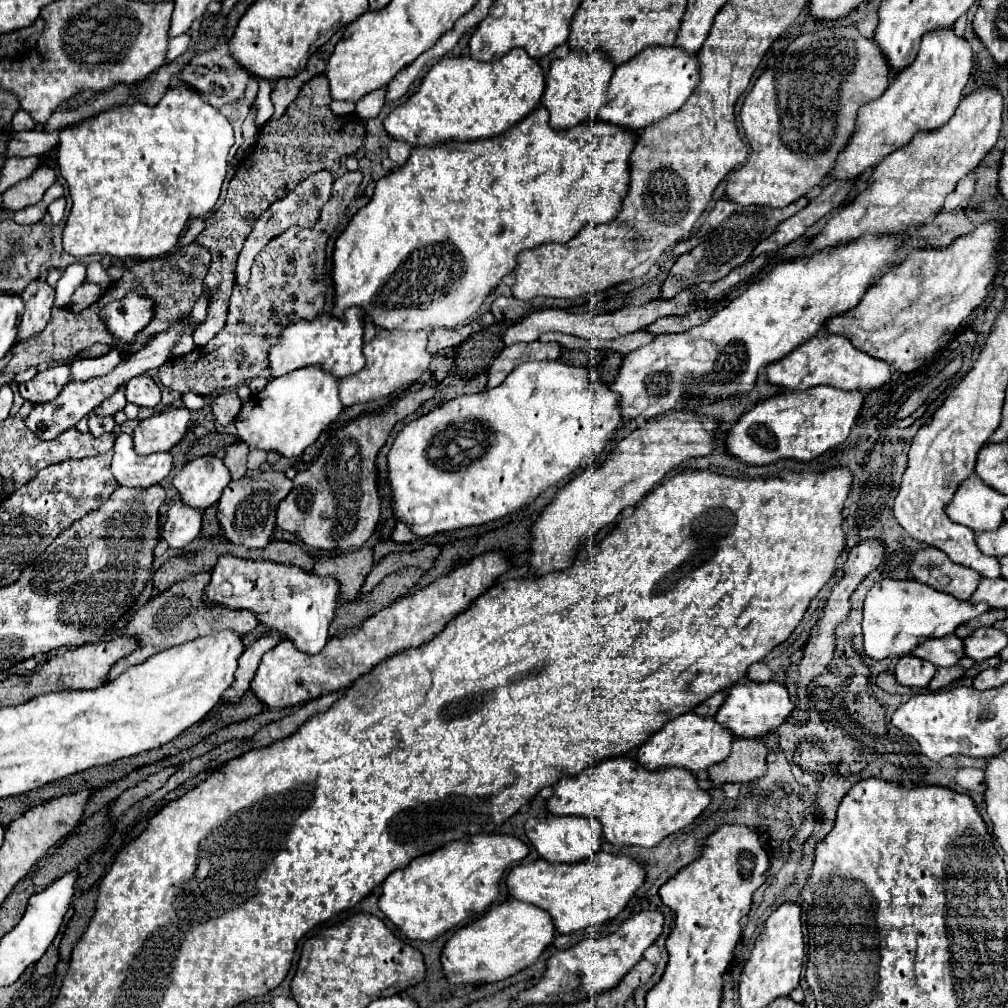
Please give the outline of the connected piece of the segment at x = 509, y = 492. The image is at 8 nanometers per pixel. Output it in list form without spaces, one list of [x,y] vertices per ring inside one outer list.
[[[528,361],[520,367],[516,367],[506,379],[504,383],[500,383],[498,387],[490,389],[490,391],[482,391],[482,393],[474,393],[474,395],[464,395],[464,397],[456,397],[448,403],[444,403],[442,407],[434,409],[432,413],[418,417],[416,421],[408,423],[394,439],[390,453],[388,453],[388,485],[390,485],[390,495],[392,495],[392,513],[398,521],[406,523],[408,529],[424,539],[424,537],[432,537],[436,533],[444,533],[444,531],[454,531],[454,529],[462,529],[462,527],[480,527],[484,523],[502,519],[506,515],[510,515],[512,511],[522,509],[524,505],[532,503],[542,491],[546,491],[548,487],[556,485],[558,481],[562,481],[564,477],[568,477],[570,473],[584,469],[586,465],[590,465],[606,447],[606,443],[612,439],[612,435],[616,433],[616,429],[622,425],[622,417],[620,417],[620,407],[618,407],[618,397],[614,393],[610,393],[610,389],[606,385],[602,385],[598,379],[592,377],[592,371],[584,369],[584,367],[572,367],[572,365],[564,365],[560,361]]]

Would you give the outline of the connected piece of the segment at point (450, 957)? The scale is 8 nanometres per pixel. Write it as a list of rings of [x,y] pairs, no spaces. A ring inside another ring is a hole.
[[[508,899],[492,907],[486,915],[460,927],[442,949],[442,973],[448,983],[496,983],[534,965],[554,939],[554,927],[544,909]]]

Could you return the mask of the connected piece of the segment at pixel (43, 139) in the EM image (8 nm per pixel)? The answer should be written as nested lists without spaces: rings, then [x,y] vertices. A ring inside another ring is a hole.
[[[42,129],[14,133],[14,139],[8,143],[8,157],[12,157],[12,155],[18,155],[18,157],[36,155],[36,157],[40,157],[42,153],[46,153],[58,145],[58,141],[60,141],[58,133],[60,131],[48,133]]]

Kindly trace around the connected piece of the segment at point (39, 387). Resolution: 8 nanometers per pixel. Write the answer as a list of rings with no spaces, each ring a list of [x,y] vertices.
[[[56,365],[48,367],[46,371],[38,373],[32,381],[20,385],[20,395],[26,401],[32,403],[46,403],[50,399],[56,399],[56,395],[72,381],[70,365]]]

